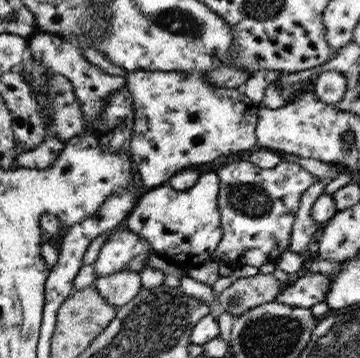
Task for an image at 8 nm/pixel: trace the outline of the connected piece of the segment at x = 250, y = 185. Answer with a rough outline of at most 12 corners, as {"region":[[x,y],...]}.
{"region":[[296,162],[218,168],[232,269],[275,264],[303,193],[321,179]]}

